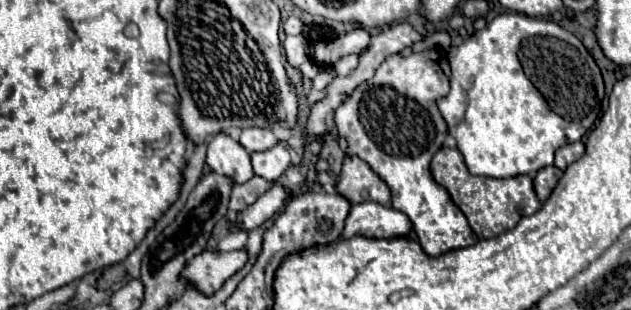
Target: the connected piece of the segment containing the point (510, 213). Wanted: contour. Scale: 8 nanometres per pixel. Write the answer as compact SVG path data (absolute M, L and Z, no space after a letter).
M442 147L432 163L430 163L432 177L438 185L442 185L454 205L466 215L472 231L478 235L478 239L492 239L502 235L504 231L512 229L522 217L532 215L540 209L540 201L534 193L532 179L528 175L518 175L510 179L492 179L492 177L476 177L472 175L462 159L462 153L458 149L448 149Z

